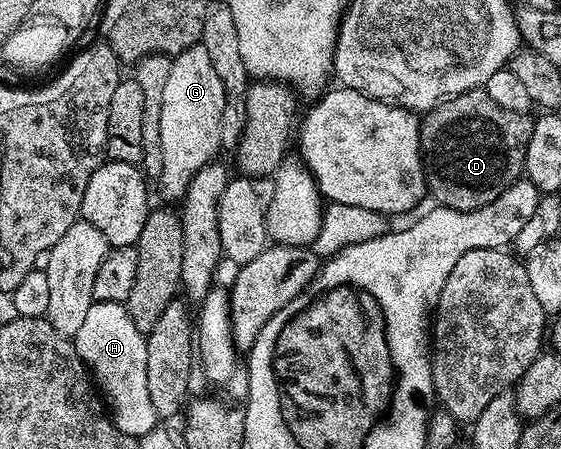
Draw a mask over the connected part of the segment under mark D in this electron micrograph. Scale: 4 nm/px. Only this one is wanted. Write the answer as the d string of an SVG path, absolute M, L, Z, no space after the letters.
M473 88L470 92L454 96L425 113L420 120L422 170L426 174L429 195L434 195L433 203L461 212L476 212L491 204L505 188L523 175L526 147L533 125L534 120L527 113L504 110L504 106L492 102L482 88Z

